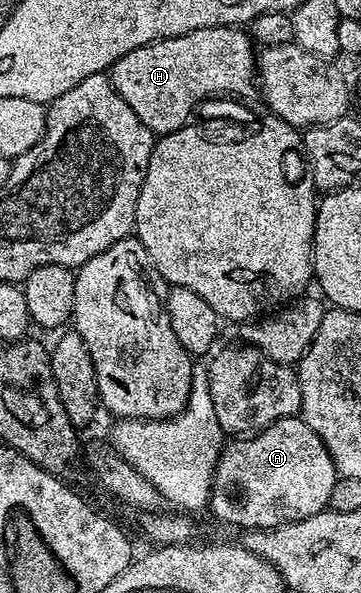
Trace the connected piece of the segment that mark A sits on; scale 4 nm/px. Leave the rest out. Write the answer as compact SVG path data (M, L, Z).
M302 417L279 419L263 431L257 431L250 437L236 438L224 446L219 464L215 466L215 477L211 481L209 511L221 522L243 531L258 531L265 527L280 527L283 523L296 523L328 510L336 478L333 457L329 457L321 437L309 429Z

